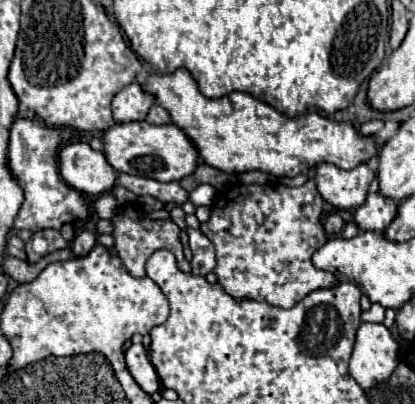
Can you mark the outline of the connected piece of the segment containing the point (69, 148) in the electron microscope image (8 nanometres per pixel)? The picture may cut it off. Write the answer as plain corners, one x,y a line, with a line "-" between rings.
66,142
60,150
58,150
58,168
62,178
76,190
90,194
90,196
100,196
104,192
110,192
116,184
116,172
114,168
106,162
104,152
100,150
92,150
90,144
86,142

